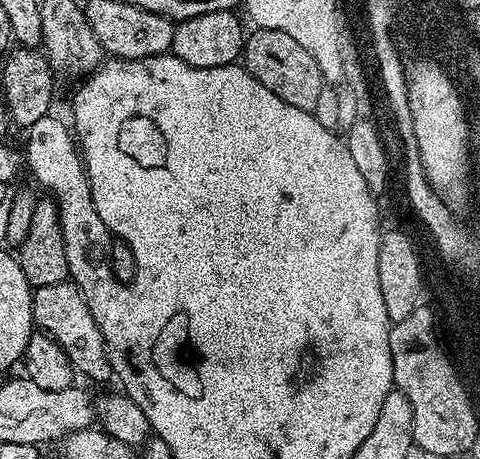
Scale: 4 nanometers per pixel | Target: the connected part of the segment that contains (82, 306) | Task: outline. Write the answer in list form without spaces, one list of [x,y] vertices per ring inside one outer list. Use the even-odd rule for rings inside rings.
[[[71,282],[42,286],[32,294],[32,323],[39,331],[44,332],[62,350],[66,350],[66,358],[70,358],[73,369],[80,372],[88,380],[113,379],[112,363],[108,357],[108,347],[100,329],[100,320],[95,316],[93,305],[82,298],[76,285]]]

